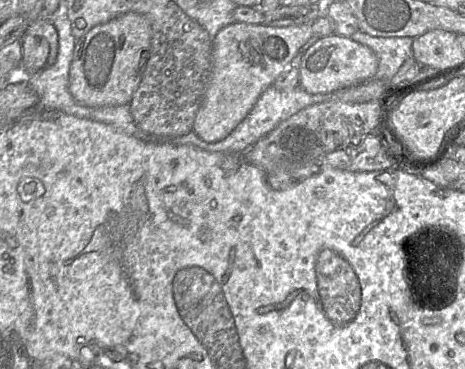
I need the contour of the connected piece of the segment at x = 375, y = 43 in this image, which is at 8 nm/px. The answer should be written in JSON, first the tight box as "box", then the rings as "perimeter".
{"box":[349,30,414,82],"perimeter":[[[359,30],[349,38],[370,48],[376,54],[378,67],[372,79],[383,82],[389,82],[403,63],[412,55],[414,38],[375,37]]]}

